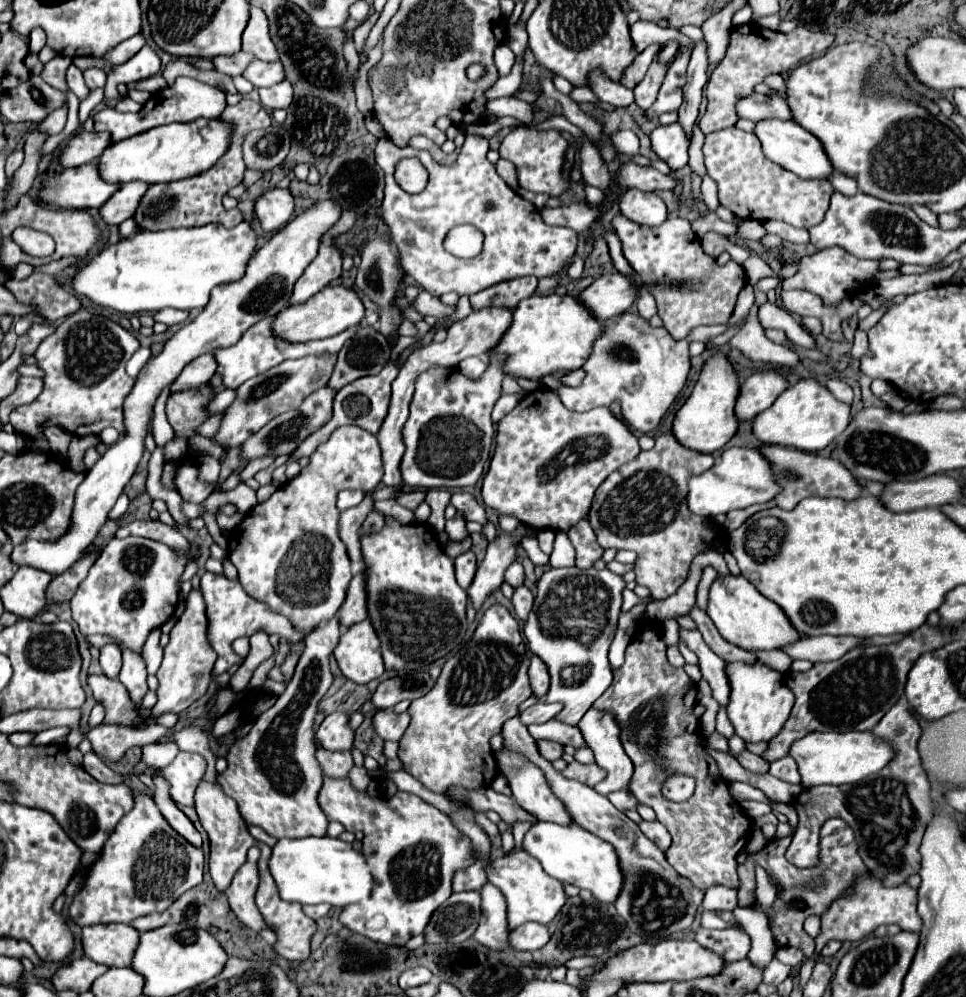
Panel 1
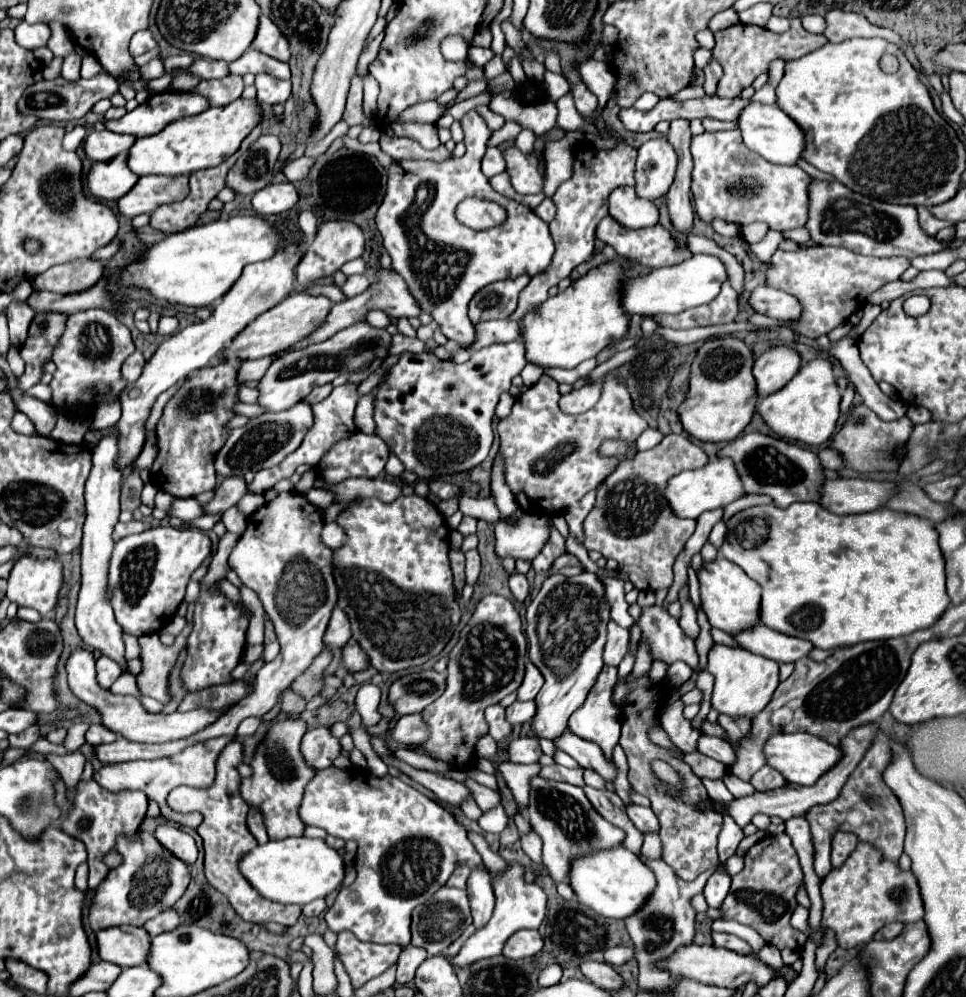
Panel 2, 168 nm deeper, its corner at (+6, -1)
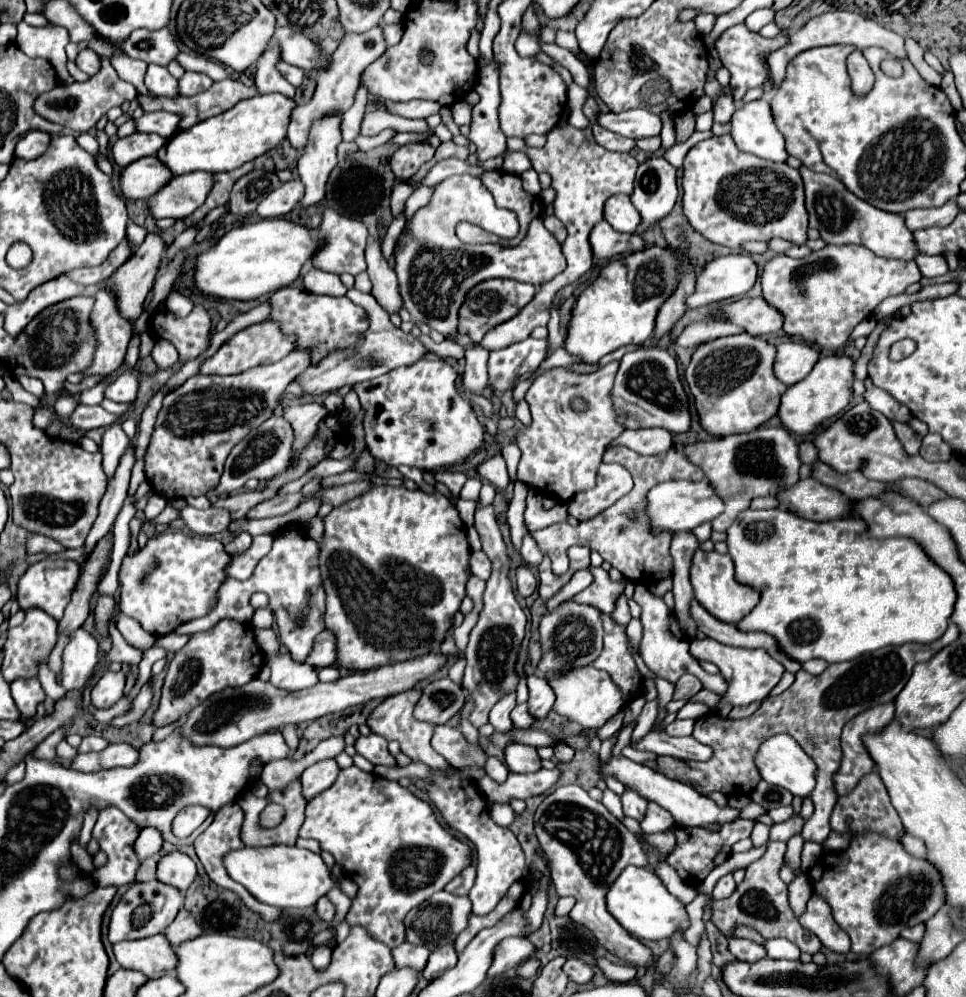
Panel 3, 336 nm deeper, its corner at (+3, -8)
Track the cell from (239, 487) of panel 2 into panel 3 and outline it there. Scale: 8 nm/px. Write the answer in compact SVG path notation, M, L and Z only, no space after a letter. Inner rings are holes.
M186 506L182 508L182 520L192 532L200 536L212 536L228 528L230 512L226 508L216 506L210 506L208 510L196 510L192 506Z

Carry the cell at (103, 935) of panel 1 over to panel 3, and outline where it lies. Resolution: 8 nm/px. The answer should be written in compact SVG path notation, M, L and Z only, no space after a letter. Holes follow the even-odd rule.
M156 934L150 938L142 938L142 940L118 942L118 944L114 944L114 956L122 968L138 970L138 972L146 974L148 978L160 978L174 970L174 948L166 942L164 934Z

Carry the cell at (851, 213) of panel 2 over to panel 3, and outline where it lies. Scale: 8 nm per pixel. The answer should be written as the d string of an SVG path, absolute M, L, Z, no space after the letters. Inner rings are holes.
M800 168L804 188L806 188L806 210L810 214L810 228L820 232L820 238L826 244L858 244L872 250L882 258L914 260L920 252L914 240L914 234L908 230L902 214L892 214L874 208L872 204L854 196L846 186L828 174L818 174L808 168Z

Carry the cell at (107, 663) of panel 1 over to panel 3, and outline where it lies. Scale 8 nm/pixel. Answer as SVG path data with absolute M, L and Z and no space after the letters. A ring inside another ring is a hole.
M108 670L98 684L92 688L92 702L96 708L108 708L112 706L116 700L122 698L124 694L124 684L126 684L126 674L120 672L112 672Z

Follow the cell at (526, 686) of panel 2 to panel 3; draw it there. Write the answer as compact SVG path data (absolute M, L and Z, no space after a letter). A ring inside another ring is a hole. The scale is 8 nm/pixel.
M530 674L526 676L528 682L528 690L530 690L530 698L528 698L528 712L534 718L544 718L552 704L554 704L554 690L552 686L540 676L540 674Z

